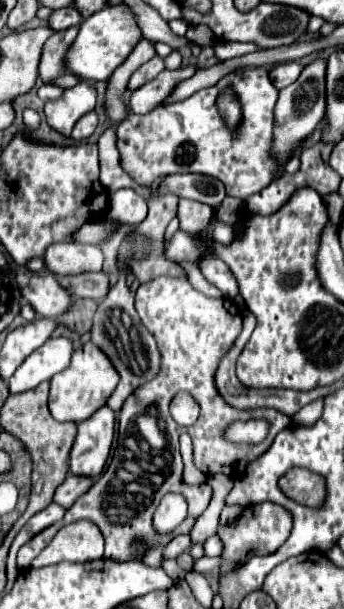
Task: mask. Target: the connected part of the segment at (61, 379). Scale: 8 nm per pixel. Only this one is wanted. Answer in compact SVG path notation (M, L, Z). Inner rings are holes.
M86 343L82 347L78 347L72 353L70 365L62 371L56 373L50 381L50 413L56 421L72 421L72 423L82 423L84 419L92 417L100 407L106 405L108 397L112 395L112 391L118 385L118 375L116 369L112 367L112 363L108 363L108 357L98 349L92 347L92 343Z

